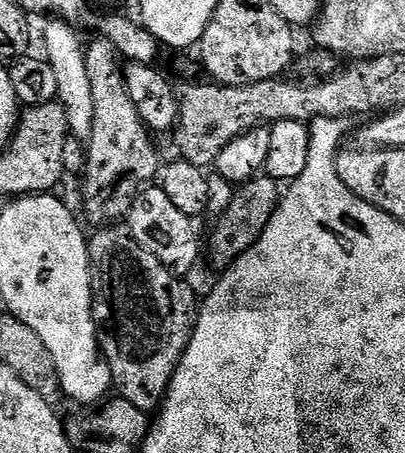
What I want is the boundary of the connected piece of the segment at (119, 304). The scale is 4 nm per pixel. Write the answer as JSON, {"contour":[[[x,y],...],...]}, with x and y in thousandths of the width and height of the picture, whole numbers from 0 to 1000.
{"contour":[[[272,501],[235,514],[242,517],[225,521],[217,532],[222,631],[232,645],[232,715],[242,722],[252,786],[272,804],[277,850],[289,874],[316,881],[316,890],[346,898],[346,907],[380,916],[410,881],[425,828],[491,715],[494,662],[459,616],[365,556],[321,514],[319,503]]]}

